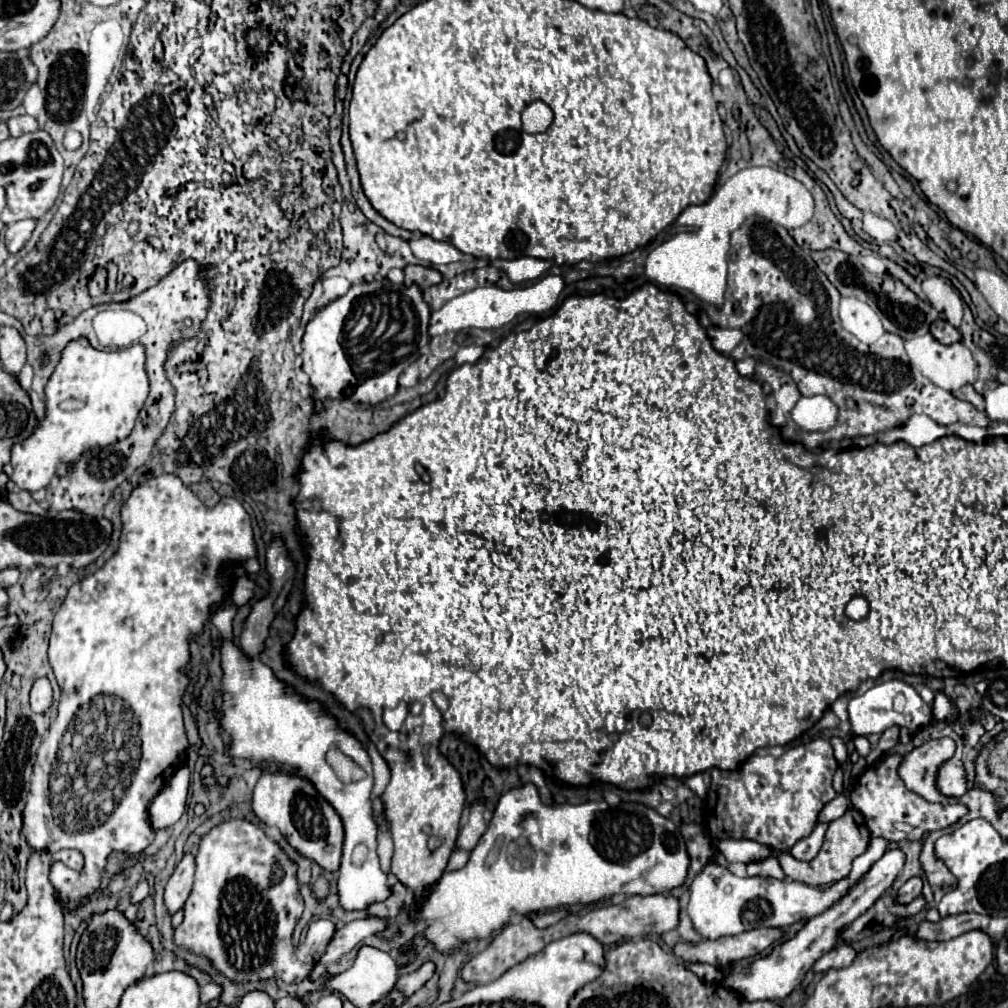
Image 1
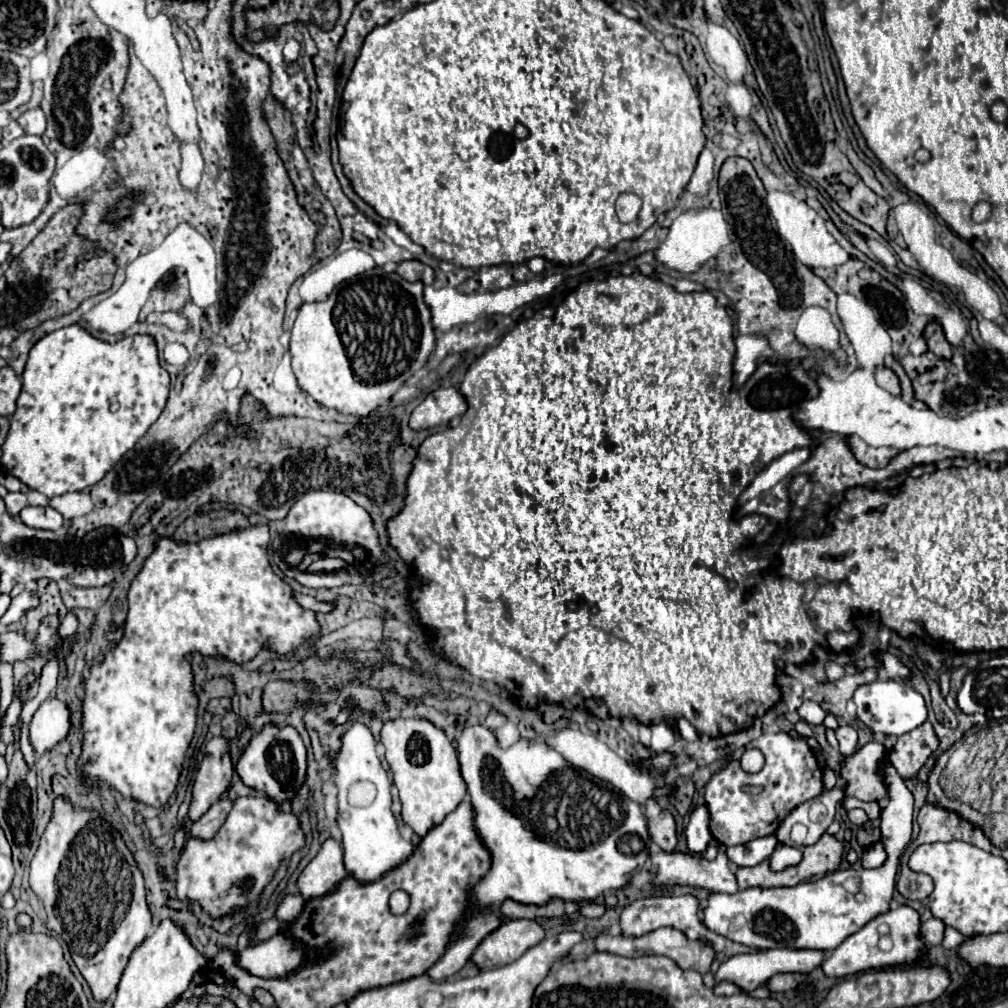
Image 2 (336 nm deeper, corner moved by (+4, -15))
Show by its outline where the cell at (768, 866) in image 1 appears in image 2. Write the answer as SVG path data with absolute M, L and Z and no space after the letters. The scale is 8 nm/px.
M656 851L650 853L652 865L658 867L654 883L676 883L676 885L696 885L708 891L736 893L736 873L728 863L724 851L718 853L714 861L708 861L698 855L684 853L666 853Z

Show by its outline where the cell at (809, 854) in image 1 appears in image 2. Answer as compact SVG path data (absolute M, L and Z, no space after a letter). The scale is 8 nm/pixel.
M780 845L772 857L770 857L770 867L774 871L782 871L786 867L792 867L792 865L798 865L802 861L802 851L796 849L796 847L786 847L786 845Z

